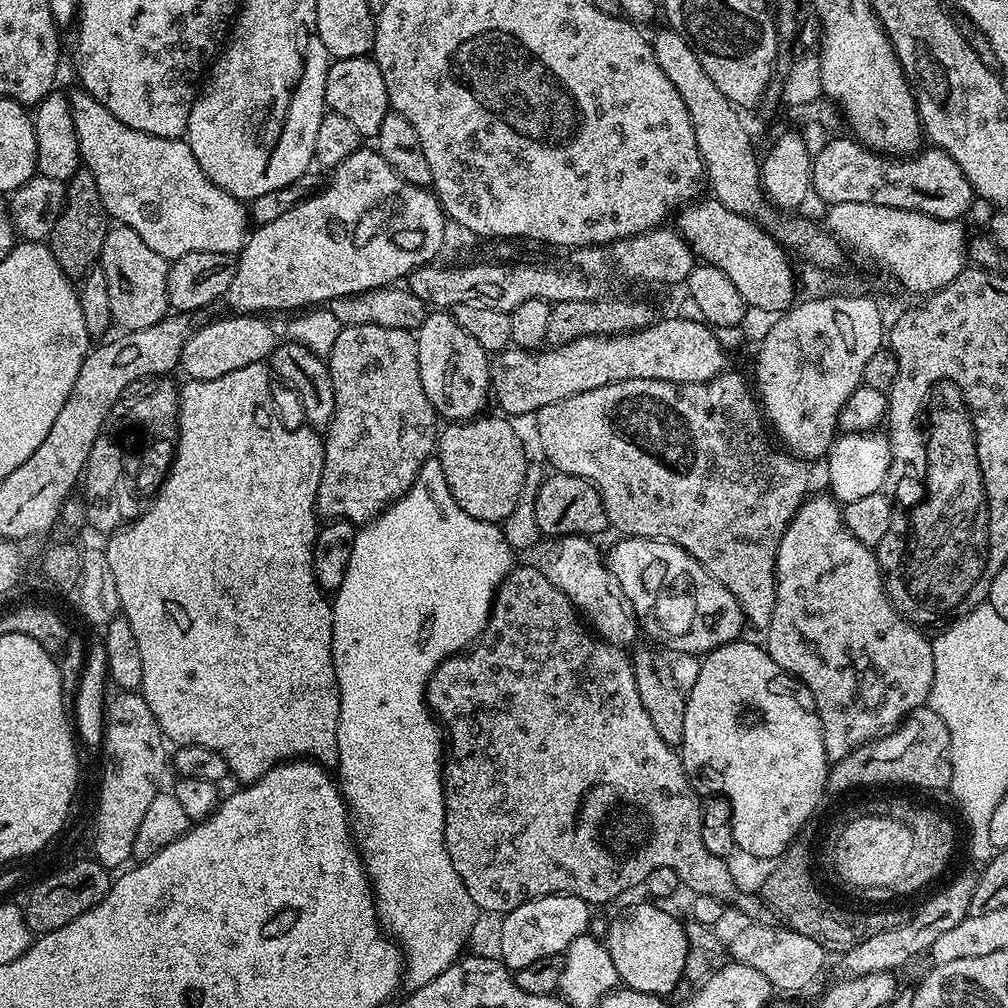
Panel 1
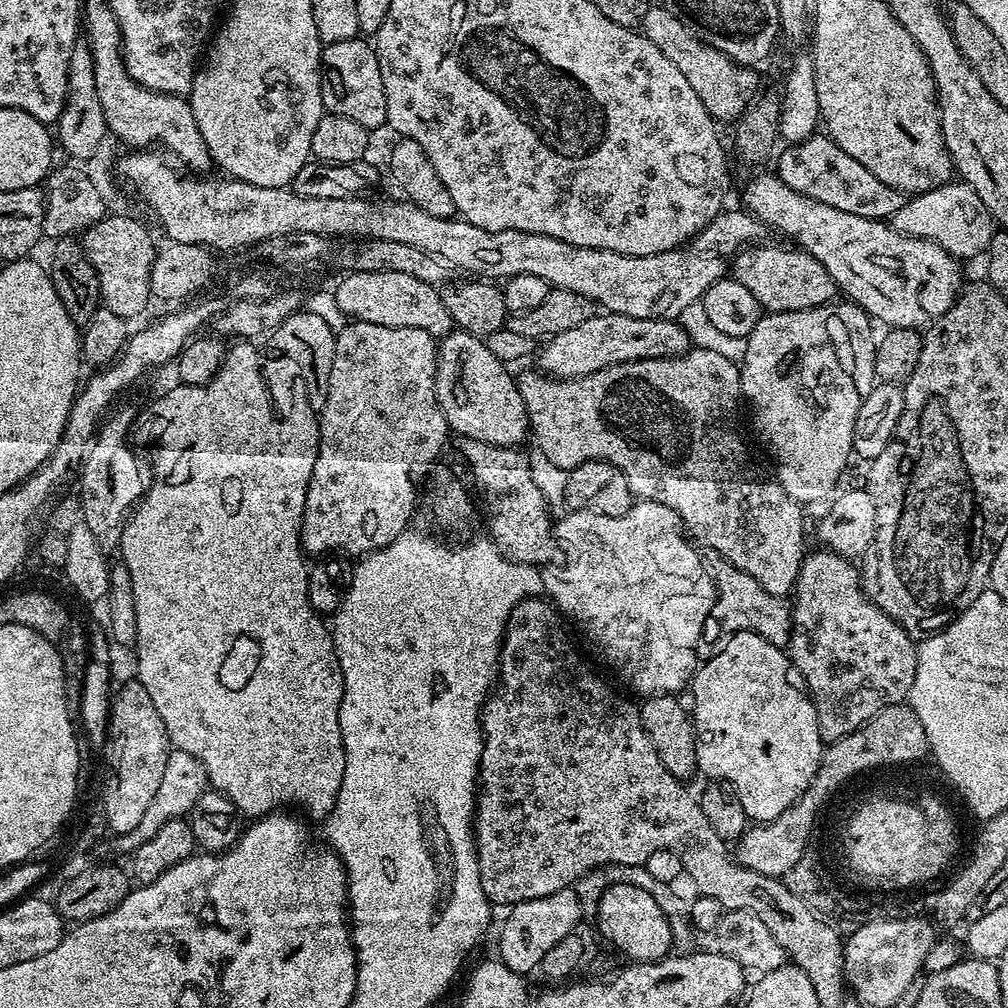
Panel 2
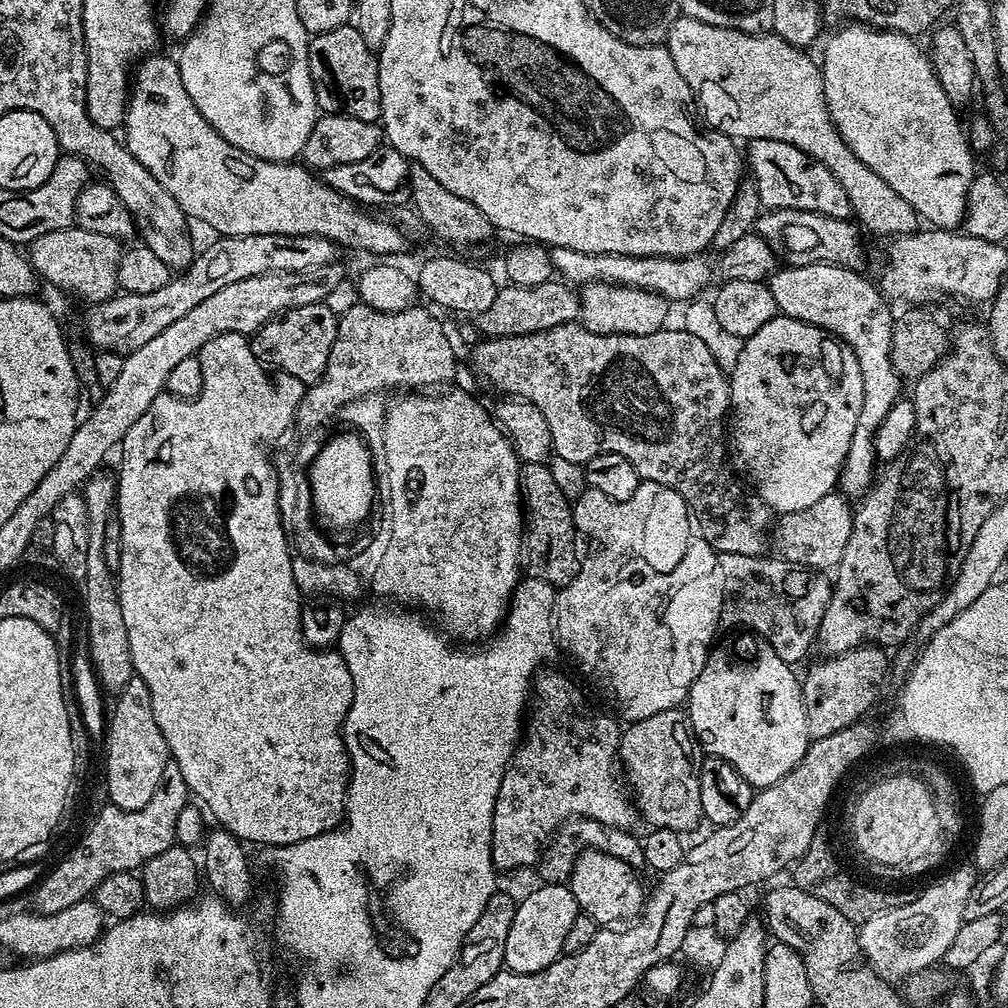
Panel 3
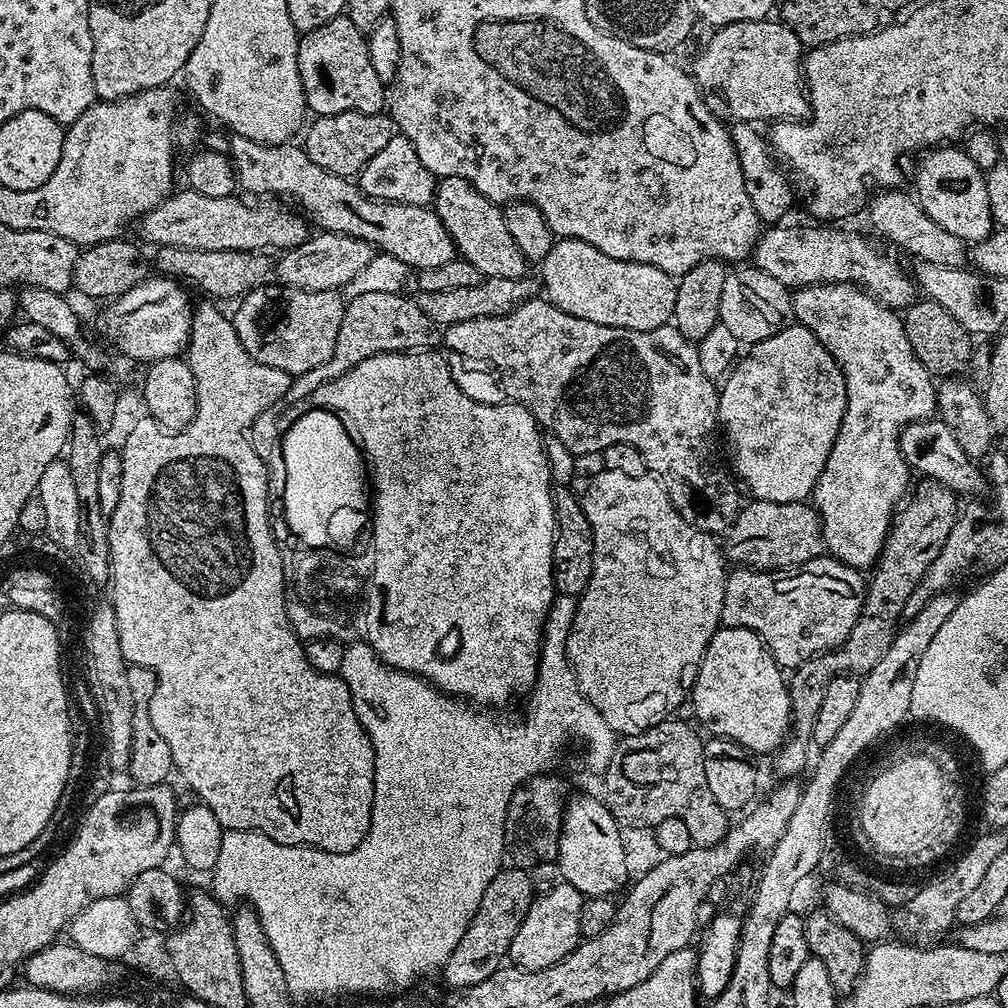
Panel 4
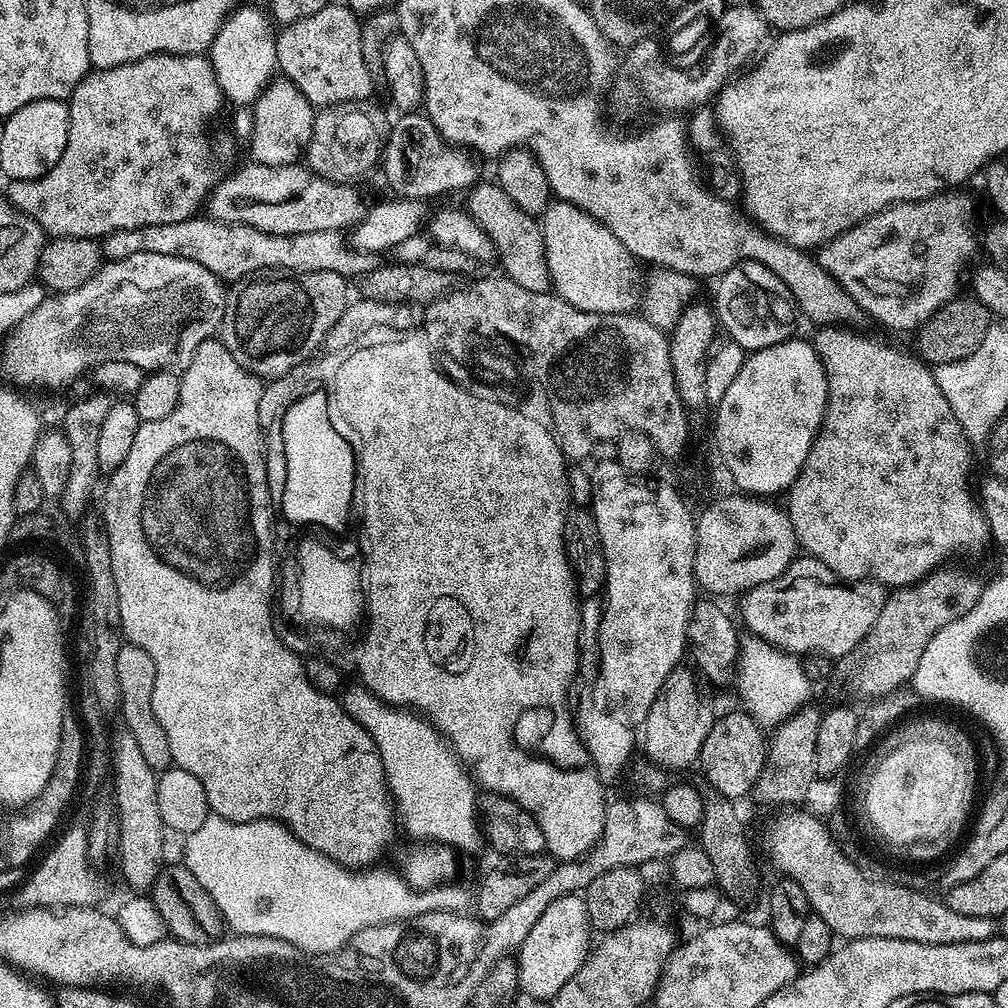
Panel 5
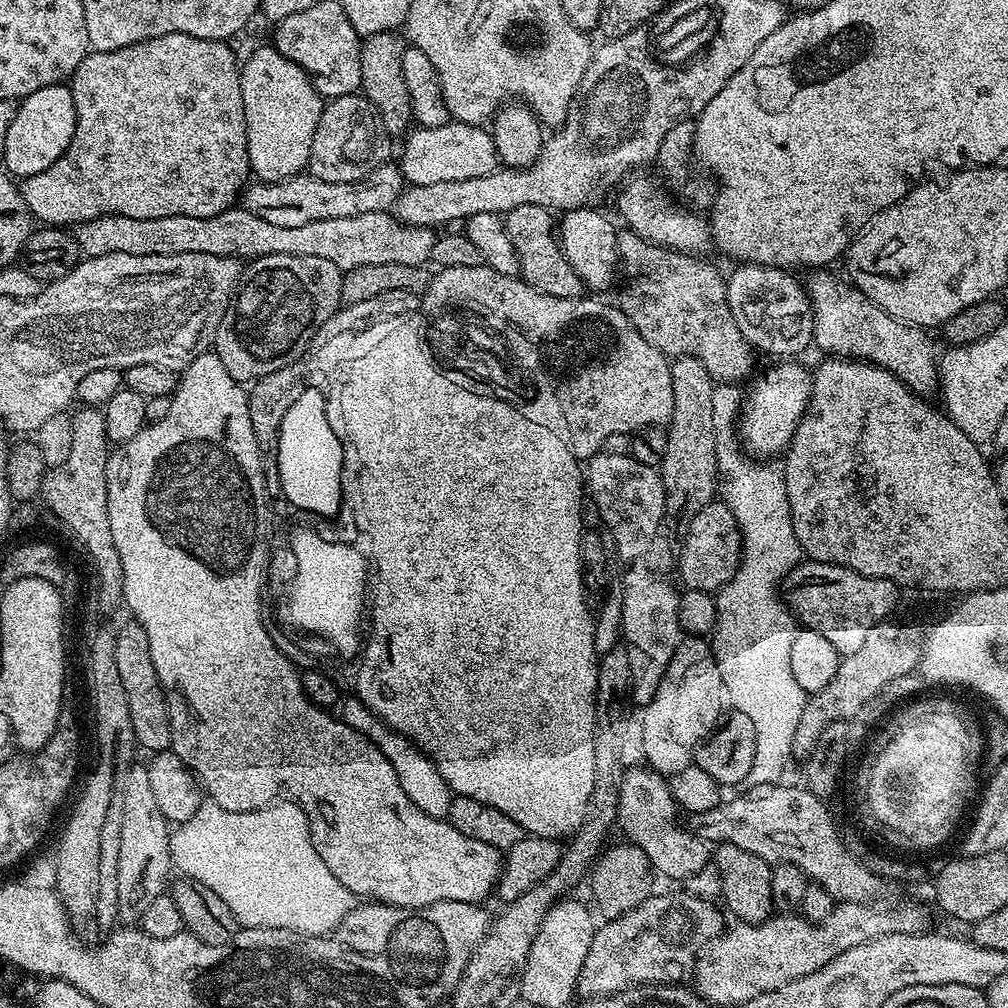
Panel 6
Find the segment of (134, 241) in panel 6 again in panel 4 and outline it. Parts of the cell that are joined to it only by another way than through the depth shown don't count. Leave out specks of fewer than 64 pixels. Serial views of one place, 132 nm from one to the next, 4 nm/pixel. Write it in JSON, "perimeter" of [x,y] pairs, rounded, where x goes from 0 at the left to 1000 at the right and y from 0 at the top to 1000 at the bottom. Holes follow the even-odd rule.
{"perimeter":[[[158,244],[154,247],[155,250],[155,262],[153,258],[153,266],[156,271],[162,272],[168,276],[178,276],[180,279],[188,280],[187,278],[191,278],[192,281],[195,282],[196,285],[199,286],[202,290],[207,290],[210,295],[213,296],[215,299],[218,298],[230,298],[233,299],[235,296],[241,295],[243,290],[246,290],[249,286],[254,286],[257,282],[263,281],[267,277],[268,271],[271,269],[272,262],[271,259],[268,257],[265,258],[263,251],[261,249],[257,250],[233,250],[232,248],[188,248],[188,246],[182,246],[181,244]]]}

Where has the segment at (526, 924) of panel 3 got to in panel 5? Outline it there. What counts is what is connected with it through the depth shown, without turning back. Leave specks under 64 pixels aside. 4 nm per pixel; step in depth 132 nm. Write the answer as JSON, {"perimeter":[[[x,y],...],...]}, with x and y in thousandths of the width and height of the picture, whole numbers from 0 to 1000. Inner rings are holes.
{"perimeter":[[[578,888],[559,889],[538,906],[538,911],[530,915],[522,935],[518,935],[512,954],[512,974],[517,985],[521,984],[528,992],[543,994],[573,966],[577,954],[581,954],[585,938],[589,933],[589,922],[581,907],[581,895]]]}

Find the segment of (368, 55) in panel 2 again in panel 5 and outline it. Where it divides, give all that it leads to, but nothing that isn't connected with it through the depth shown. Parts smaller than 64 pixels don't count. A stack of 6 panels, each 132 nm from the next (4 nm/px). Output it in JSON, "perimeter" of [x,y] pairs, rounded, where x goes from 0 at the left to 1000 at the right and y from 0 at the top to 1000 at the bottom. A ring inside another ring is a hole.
{"perimeter":[[[326,2],[315,14],[281,25],[274,33],[274,63],[281,78],[296,85],[312,105],[364,100],[369,71],[359,54],[358,23],[358,17],[344,3]]]}

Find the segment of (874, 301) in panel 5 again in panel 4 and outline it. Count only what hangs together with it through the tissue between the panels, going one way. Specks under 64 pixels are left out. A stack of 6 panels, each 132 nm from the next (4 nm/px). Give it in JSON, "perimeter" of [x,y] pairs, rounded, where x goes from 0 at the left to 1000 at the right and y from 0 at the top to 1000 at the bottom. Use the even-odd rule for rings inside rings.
{"perimeter":[[[762,224],[757,227],[754,231],[754,238],[750,241],[750,246],[746,249],[744,255],[745,261],[749,265],[755,266],[760,272],[764,272],[764,276],[772,276],[772,280],[776,280],[784,288],[789,288],[791,286],[798,286],[802,282],[848,282],[849,285],[857,287],[858,290],[863,291],[872,300],[872,302],[877,302],[880,306],[888,306],[890,308],[896,308],[901,305],[902,302],[906,301],[910,297],[911,287],[904,277],[893,267],[893,262],[885,254],[880,254],[871,243],[868,242],[870,239],[868,237],[860,238],[857,234],[852,234],[849,230],[832,230],[832,225],[829,224],[810,224],[813,226],[774,226],[778,224]]]}

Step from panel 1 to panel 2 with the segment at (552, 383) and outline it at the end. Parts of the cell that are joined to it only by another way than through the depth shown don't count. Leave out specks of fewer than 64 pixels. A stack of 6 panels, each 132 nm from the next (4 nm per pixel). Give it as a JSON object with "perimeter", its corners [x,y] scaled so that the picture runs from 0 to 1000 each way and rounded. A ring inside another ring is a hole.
{"perimeter":[[[599,310],[577,319],[577,323],[563,325],[558,331],[547,334],[539,344],[534,349],[535,368],[558,377],[568,377],[617,359],[676,353],[683,348],[685,338],[681,327],[671,317],[625,315],[621,312]]]}

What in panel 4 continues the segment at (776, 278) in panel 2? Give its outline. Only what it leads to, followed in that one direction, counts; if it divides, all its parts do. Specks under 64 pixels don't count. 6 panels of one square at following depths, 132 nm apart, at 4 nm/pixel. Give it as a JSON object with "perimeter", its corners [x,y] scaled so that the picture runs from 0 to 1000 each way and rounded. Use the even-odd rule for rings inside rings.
{"perimeter":[[[802,282],[798,286],[791,286],[786,290],[786,313],[793,320],[797,321],[800,327],[804,327],[804,331],[808,331],[808,335],[812,335],[812,339],[815,339],[815,343],[819,343],[819,347],[825,352],[827,359],[833,361],[839,379],[839,407],[835,415],[835,423],[831,427],[831,435],[827,435],[827,442],[823,442],[819,462],[815,462],[815,470],[810,481],[806,483],[804,499],[813,512],[813,525],[817,531],[817,543],[820,551],[824,552],[826,556],[833,556],[839,562],[850,565],[864,564],[873,555],[873,548],[877,545],[881,526],[885,522],[885,513],[890,507],[891,501],[903,488],[903,480],[901,484],[903,465],[901,459],[897,457],[896,450],[893,449],[893,427],[907,417],[922,416],[930,408],[929,386],[931,381],[925,370],[919,367],[919,363],[915,363],[915,359],[911,359],[911,355],[899,335],[894,311],[888,306],[880,306],[877,302],[872,302],[863,291],[849,285],[848,282]]]}

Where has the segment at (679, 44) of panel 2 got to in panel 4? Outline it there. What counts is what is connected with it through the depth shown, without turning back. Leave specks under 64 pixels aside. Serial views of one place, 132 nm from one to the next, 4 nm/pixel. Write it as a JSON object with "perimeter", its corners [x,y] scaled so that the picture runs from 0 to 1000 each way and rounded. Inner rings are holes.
{"perimeter":[[[773,19],[741,20],[711,27],[710,32],[698,44],[685,66],[685,74],[690,80],[699,103],[711,117],[718,121],[773,121],[797,120],[803,114],[800,80],[796,74],[796,45],[781,24]],[[897,188],[870,189],[859,203],[860,210],[861,218],[865,221],[866,228],[870,230],[868,233],[878,234],[895,249],[902,250],[905,256],[943,266],[951,266],[957,261],[958,239],[942,232],[942,228],[935,228],[935,224],[931,224],[931,220],[927,220],[927,216],[923,216],[915,208],[908,193],[901,191],[900,194]]]}

